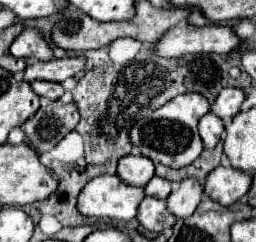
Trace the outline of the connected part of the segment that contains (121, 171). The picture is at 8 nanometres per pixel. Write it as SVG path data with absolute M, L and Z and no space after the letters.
M128 154L118 162L118 176L130 186L146 186L154 176L154 162L146 156Z

